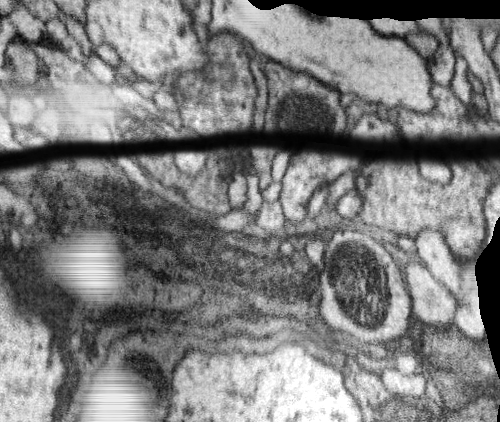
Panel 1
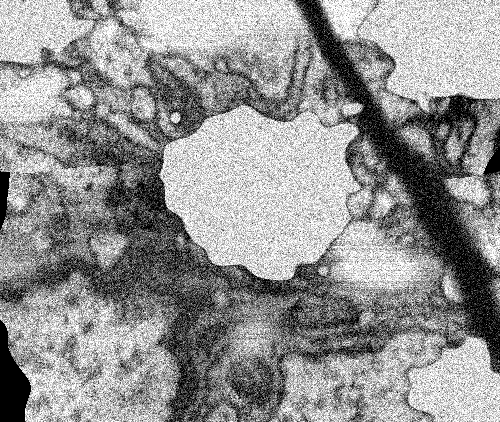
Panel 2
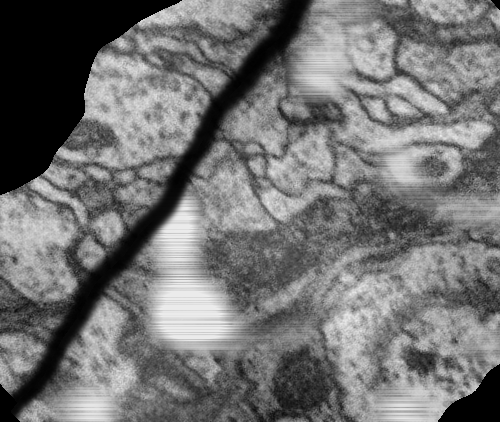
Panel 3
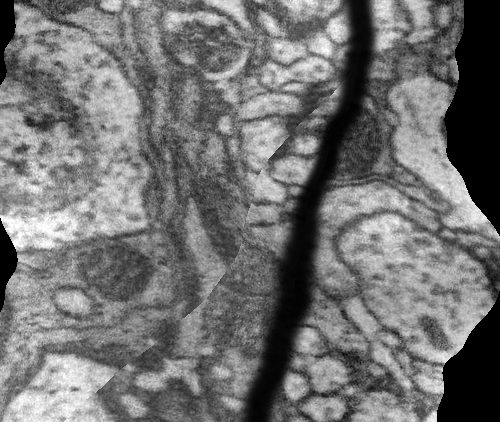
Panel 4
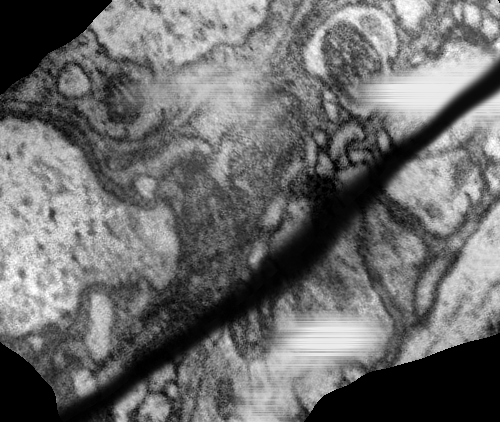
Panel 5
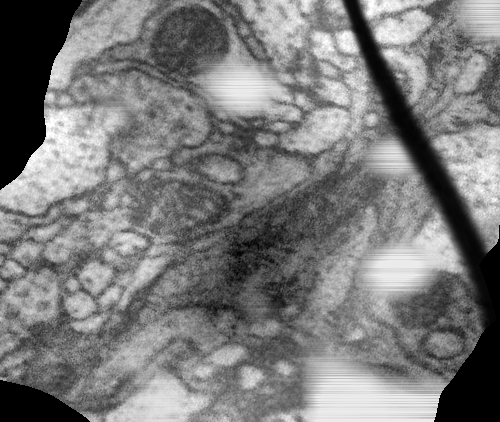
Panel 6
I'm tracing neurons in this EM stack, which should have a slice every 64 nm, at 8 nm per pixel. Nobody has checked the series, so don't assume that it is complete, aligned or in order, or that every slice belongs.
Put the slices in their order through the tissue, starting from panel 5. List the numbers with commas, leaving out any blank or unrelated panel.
5, 2, 1, 6, 4, 3

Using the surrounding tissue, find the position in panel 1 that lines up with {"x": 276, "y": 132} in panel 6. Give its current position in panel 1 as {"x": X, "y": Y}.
{"x": 241, "y": 177}

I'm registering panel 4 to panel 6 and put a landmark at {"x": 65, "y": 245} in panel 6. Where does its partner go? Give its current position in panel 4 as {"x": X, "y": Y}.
{"x": 374, "y": 368}

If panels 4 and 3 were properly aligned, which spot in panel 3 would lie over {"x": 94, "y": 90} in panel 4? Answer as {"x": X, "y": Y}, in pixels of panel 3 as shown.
{"x": 463, "y": 282}

